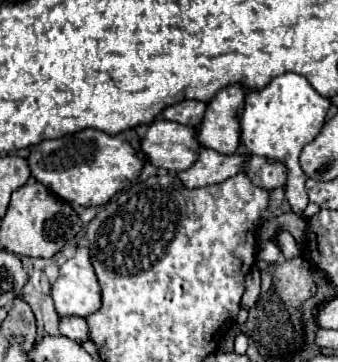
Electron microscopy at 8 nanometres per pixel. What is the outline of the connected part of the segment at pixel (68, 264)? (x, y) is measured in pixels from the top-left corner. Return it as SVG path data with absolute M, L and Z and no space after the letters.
M78 248L76 254L60 266L60 276L52 284L52 300L58 316L90 316L100 308L100 286L90 262L88 248Z

